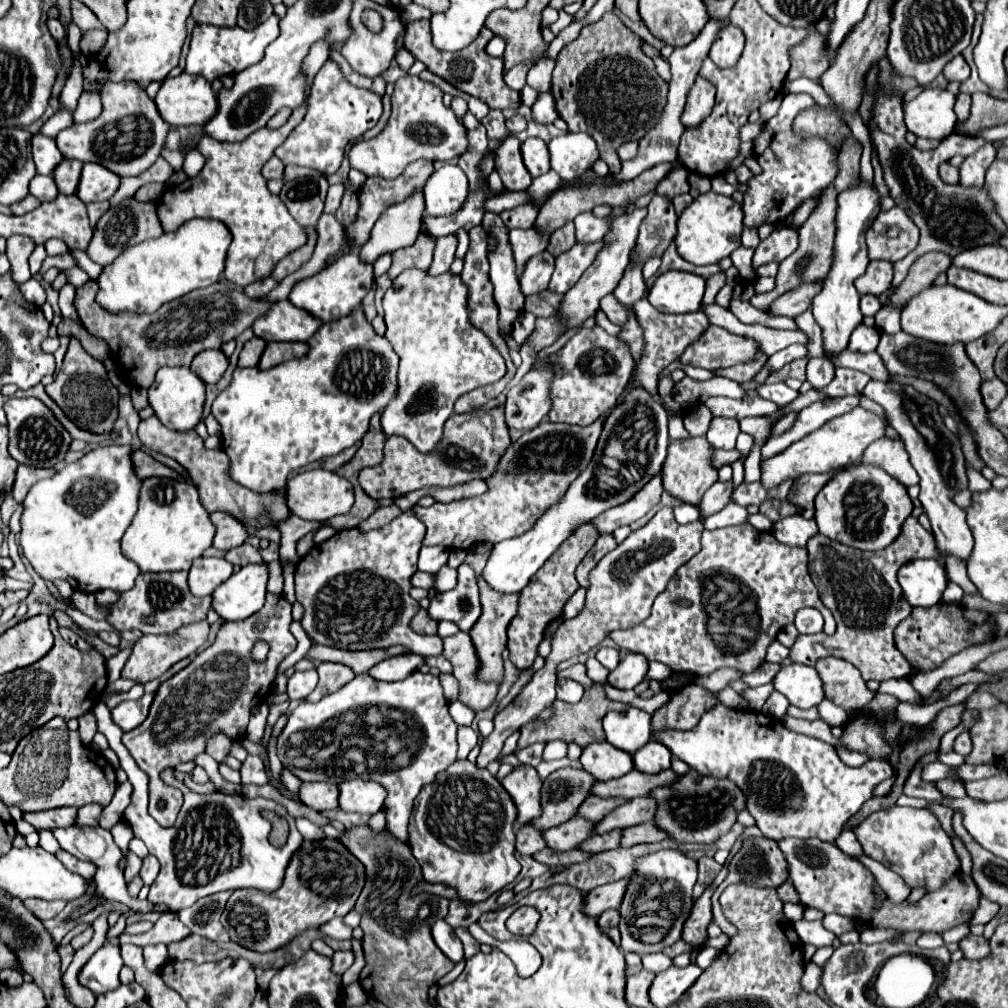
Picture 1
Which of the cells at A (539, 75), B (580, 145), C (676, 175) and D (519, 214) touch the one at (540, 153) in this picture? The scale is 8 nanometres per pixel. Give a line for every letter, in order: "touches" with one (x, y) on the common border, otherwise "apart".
A: apart
B: touches (549, 155)
C: apart
D: apart

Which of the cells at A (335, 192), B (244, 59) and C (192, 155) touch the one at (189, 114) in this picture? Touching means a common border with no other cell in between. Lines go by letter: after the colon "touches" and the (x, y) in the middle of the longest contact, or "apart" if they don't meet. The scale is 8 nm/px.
A: apart
B: touches (197, 74)
C: apart

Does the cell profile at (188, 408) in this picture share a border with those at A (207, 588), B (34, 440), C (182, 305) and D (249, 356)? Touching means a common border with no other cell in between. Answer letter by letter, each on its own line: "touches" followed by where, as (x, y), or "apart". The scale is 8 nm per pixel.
A: apart
B: apart
C: touches (164, 367)
D: apart

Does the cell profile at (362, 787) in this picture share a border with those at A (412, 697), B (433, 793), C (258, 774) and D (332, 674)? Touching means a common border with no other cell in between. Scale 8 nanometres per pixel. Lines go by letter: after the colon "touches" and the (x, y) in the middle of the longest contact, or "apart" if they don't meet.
A: touches (371, 781)
B: apart
C: apart
D: apart

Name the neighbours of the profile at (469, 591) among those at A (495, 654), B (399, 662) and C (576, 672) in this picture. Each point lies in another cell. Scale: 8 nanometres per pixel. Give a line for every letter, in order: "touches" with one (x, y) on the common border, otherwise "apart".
A: touches (479, 601)
B: apart
C: apart

